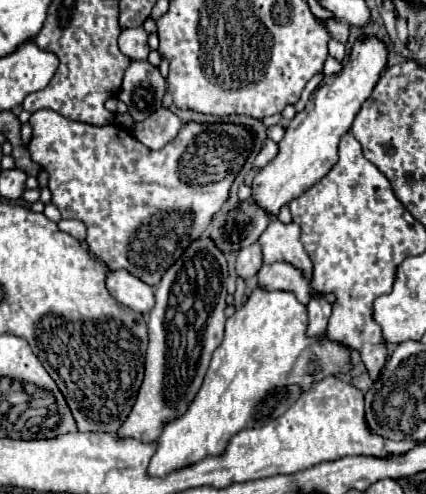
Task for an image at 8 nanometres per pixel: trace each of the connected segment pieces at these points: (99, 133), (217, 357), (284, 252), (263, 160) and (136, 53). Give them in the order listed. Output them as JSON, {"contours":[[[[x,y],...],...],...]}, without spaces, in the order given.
{"contours":[[[[37,110],[31,114],[31,126],[33,126],[33,140],[29,142],[29,152],[31,158],[43,166],[43,170],[49,174],[49,188],[51,188],[51,202],[59,208],[63,218],[75,218],[81,220],[87,226],[87,244],[91,254],[95,254],[97,258],[101,258],[109,270],[119,270],[125,268],[131,274],[135,274],[137,278],[143,278],[143,282],[147,282],[149,286],[157,286],[161,276],[169,270],[169,266],[181,258],[181,254],[191,246],[191,242],[195,242],[195,238],[201,238],[201,234],[207,230],[207,226],[211,224],[213,214],[217,214],[223,204],[229,198],[229,190],[233,180],[237,178],[237,174],[241,172],[245,160],[249,158],[251,150],[253,150],[253,142],[255,142],[255,134],[249,126],[239,126],[239,124],[229,124],[229,122],[221,122],[221,124],[199,124],[199,122],[189,122],[183,124],[177,138],[171,140],[163,150],[149,150],[147,146],[143,146],[131,132],[127,132],[123,126],[111,122],[105,126],[93,126],[87,122],[75,122],[69,118],[63,118],[61,114],[53,112],[53,110]]],[[[255,286],[247,302],[227,318],[225,338],[211,358],[195,402],[191,402],[187,414],[163,428],[157,452],[149,464],[149,474],[163,476],[195,464],[207,454],[221,454],[231,434],[279,418],[315,382],[353,368],[351,348],[333,342],[327,334],[307,336],[307,326],[307,306],[293,292]]],[[[275,218],[269,222],[265,232],[261,234],[259,244],[263,248],[265,264],[283,260],[283,262],[289,262],[289,264],[301,268],[311,278],[311,260],[309,260],[305,246],[301,244],[299,224],[295,224],[295,222],[283,224],[281,220]]],[[[267,140],[265,142],[265,146],[263,146],[263,150],[257,154],[257,158],[255,158],[255,164],[253,166],[257,166],[257,168],[263,168],[263,166],[267,166],[275,156],[279,154],[279,146],[273,142],[273,140]]],[[[143,26],[125,28],[121,32],[121,36],[119,36],[119,48],[131,60],[135,60],[135,58],[147,58],[149,44],[147,44],[147,32],[143,30]]]]}

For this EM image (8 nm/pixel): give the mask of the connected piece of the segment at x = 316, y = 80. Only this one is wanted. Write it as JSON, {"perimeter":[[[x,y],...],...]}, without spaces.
{"perimeter":[[[319,72],[319,74],[315,74],[309,82],[307,82],[307,86],[303,88],[303,94],[301,94],[301,98],[299,98],[299,102],[295,104],[295,108],[297,110],[303,110],[303,106],[307,104],[307,100],[309,100],[309,96],[311,96],[311,92],[321,84],[321,80],[323,80],[323,72]]]}

